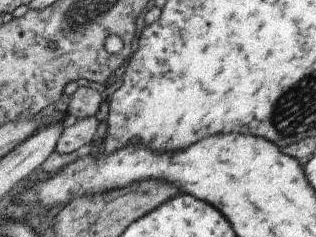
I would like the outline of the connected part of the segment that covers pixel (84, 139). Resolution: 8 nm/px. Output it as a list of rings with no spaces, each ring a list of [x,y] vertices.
[[[84,117],[66,122],[55,144],[54,152],[68,154],[78,150],[80,146],[86,146],[94,141],[98,123],[94,117]]]

